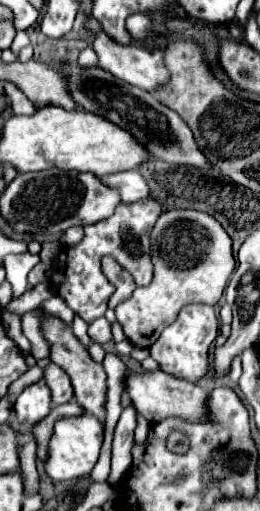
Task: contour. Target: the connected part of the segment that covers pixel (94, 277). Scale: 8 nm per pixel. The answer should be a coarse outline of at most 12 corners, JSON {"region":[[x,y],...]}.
{"region":[[120,203],[57,256],[52,283],[86,323],[104,317],[114,257],[138,287],[154,265],[148,237],[164,207]]}

